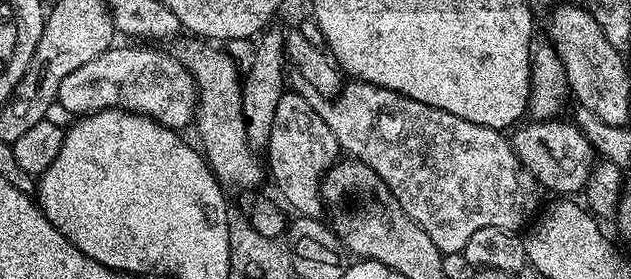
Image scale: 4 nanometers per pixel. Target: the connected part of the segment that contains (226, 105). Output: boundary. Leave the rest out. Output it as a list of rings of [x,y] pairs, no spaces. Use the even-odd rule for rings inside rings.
[[[185,38],[176,41],[177,49],[175,55],[184,68],[193,75],[193,81],[197,84],[197,114],[195,117],[195,129],[197,136],[201,139],[199,143],[200,151],[203,153],[209,167],[217,175],[217,179],[222,185],[233,188],[257,188],[261,184],[261,179],[266,179],[267,172],[263,167],[258,153],[249,145],[247,130],[245,129],[245,119],[243,118],[243,106],[241,105],[241,86],[243,83],[242,73],[237,73],[237,64],[225,52],[220,52],[220,47],[206,42],[200,38]]]

